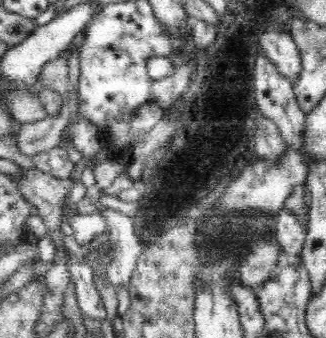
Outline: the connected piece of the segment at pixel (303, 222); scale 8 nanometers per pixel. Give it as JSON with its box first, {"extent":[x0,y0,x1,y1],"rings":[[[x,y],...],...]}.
{"extent":[276,209,308,258],"rings":[[[283,209],[276,217],[276,237],[282,250],[291,258],[299,256],[306,239],[308,216],[297,218],[292,212]]]}

